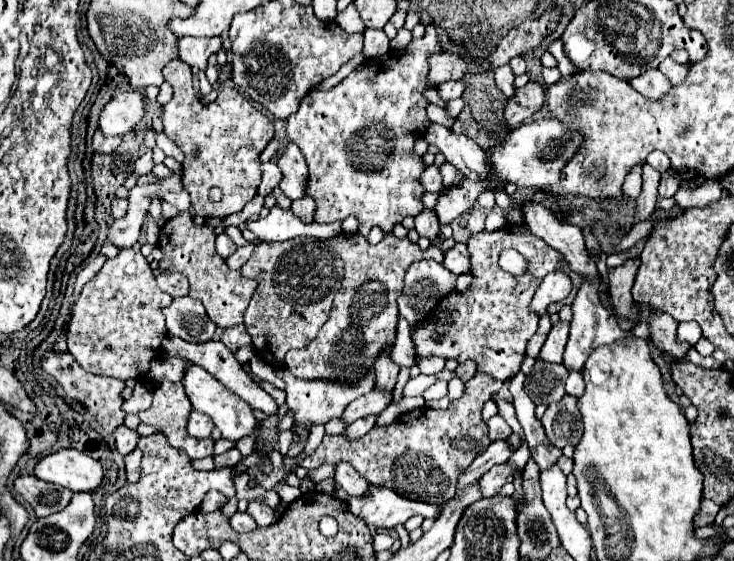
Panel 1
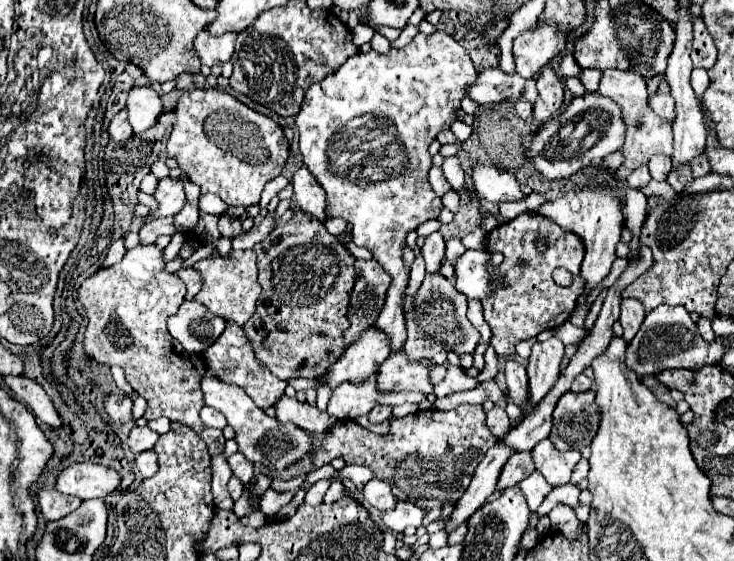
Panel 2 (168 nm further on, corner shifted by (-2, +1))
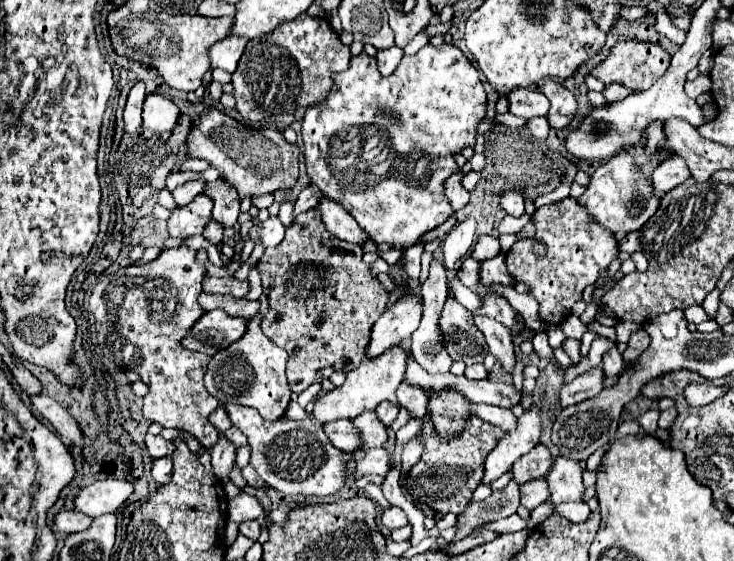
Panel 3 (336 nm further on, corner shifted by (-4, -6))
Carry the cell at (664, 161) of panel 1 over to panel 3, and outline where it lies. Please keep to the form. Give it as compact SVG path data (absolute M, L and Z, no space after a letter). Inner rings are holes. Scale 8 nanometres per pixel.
M672 155L654 169L652 183L654 183L654 189L662 195L666 191L672 191L676 185L684 183L688 177L690 177L690 171L686 163L678 155Z

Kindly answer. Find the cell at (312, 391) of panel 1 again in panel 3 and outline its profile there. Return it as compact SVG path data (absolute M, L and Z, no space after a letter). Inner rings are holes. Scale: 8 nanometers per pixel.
M408 291L402 295L402 299L392 303L376 321L368 345L368 359L410 339L422 317L422 297L414 297L414 293L416 291Z

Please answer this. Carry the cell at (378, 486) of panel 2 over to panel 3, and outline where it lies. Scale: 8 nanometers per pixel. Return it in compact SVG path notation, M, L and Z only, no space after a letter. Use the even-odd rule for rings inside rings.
M390 507L382 513L382 523L388 529L400 529L400 527L408 525L408 519L406 519L406 513L400 507Z

